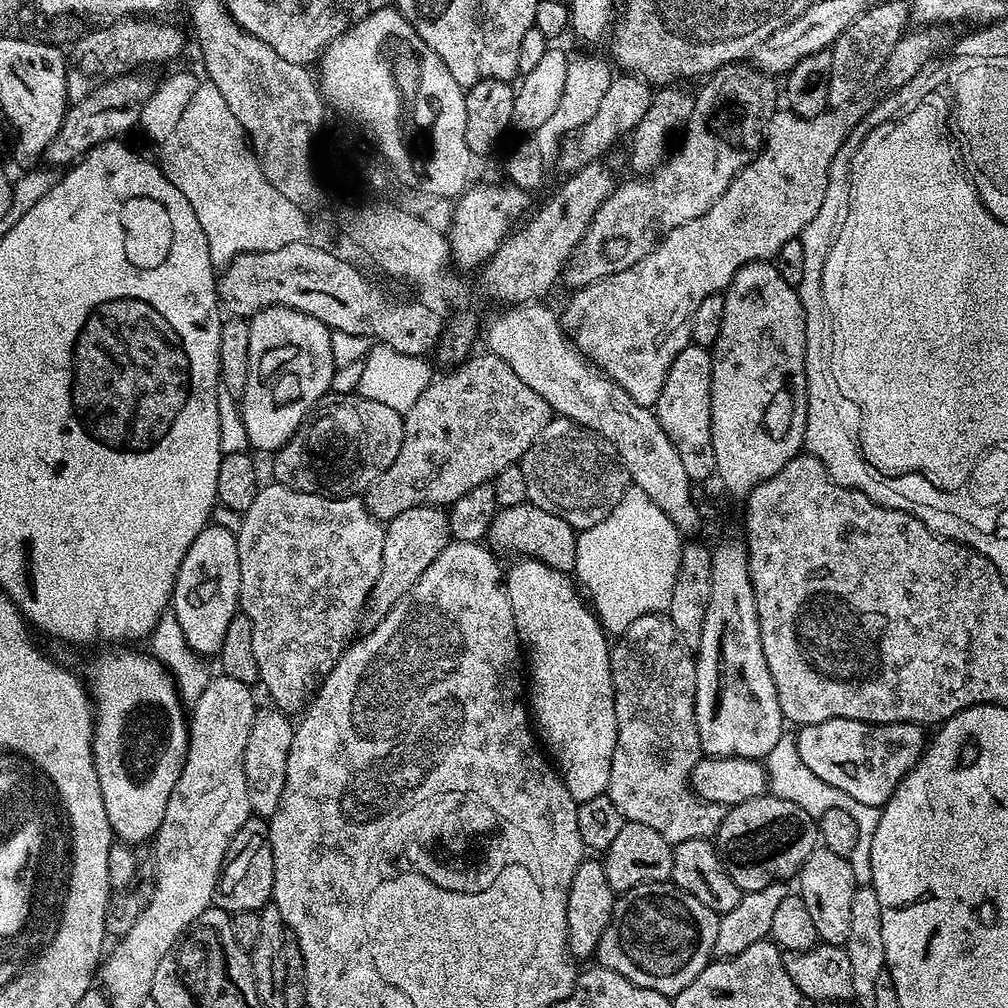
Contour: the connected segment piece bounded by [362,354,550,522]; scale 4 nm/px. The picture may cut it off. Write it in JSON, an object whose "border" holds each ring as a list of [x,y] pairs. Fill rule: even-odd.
{"border":[[[469,355],[449,376],[433,379],[418,394],[418,402],[403,413],[404,441],[398,458],[362,493],[365,508],[381,522],[393,520],[402,510],[425,506],[451,506],[466,490],[486,484],[506,466],[519,464],[550,419],[548,403],[534,394],[502,358]]]}

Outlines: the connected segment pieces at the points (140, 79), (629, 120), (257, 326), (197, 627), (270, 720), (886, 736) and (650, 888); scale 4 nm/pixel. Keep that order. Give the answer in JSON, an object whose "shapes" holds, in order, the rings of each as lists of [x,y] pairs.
{"shapes":[[[[144,74],[116,76],[95,88],[90,95],[75,101],[64,115],[58,134],[54,134],[54,142],[50,142],[46,153],[47,163],[52,166],[71,165],[91,148],[115,141],[123,132],[130,131],[134,126],[136,128],[140,124],[141,108],[154,89],[153,81],[140,75]]],[[[631,74],[613,75],[609,88],[602,98],[602,106],[586,123],[567,133],[558,145],[560,168],[564,174],[571,174],[582,170],[582,166],[595,164],[601,159],[603,152],[608,152],[620,139],[627,137],[642,122],[642,114],[650,110],[653,89],[639,76]]],[[[264,308],[248,320],[250,326],[250,374],[244,396],[238,401],[244,432],[256,448],[275,453],[306,417],[329,395],[336,356],[332,353],[333,333],[318,318],[293,308]]],[[[216,522],[194,538],[186,558],[176,575],[176,585],[172,591],[170,610],[186,634],[186,642],[195,652],[205,658],[212,658],[219,653],[222,638],[226,638],[226,626],[234,618],[240,602],[240,567],[238,566],[238,542],[233,529],[223,528]]],[[[275,706],[257,707],[254,722],[250,722],[250,738],[246,738],[244,773],[246,790],[253,813],[260,818],[271,818],[278,810],[282,790],[286,786],[286,758],[290,754],[294,724]]],[[[830,718],[826,722],[803,725],[795,733],[801,762],[830,786],[837,787],[851,798],[867,806],[883,808],[884,803],[894,794],[902,778],[920,761],[926,747],[925,729],[919,724],[867,724],[850,718]]],[[[671,882],[662,884],[643,884],[623,893],[617,899],[610,922],[602,934],[594,953],[599,967],[609,968],[630,983],[642,986],[646,990],[658,990],[658,994],[675,998],[679,992],[686,990],[698,974],[713,959],[714,942],[718,938],[718,922],[720,916],[710,910],[710,906],[702,906],[694,894],[686,894],[686,890],[677,888]]]]}

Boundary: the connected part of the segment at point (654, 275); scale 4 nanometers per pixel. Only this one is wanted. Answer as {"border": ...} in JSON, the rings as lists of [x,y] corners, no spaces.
{"border":[[[863,98],[851,100],[837,108],[829,107],[827,112],[818,114],[814,118],[795,116],[791,110],[777,110],[766,125],[764,147],[730,182],[730,186],[714,201],[710,210],[706,210],[706,214],[670,230],[667,236],[663,237],[660,243],[652,249],[652,252],[646,254],[646,258],[634,262],[634,266],[630,266],[626,270],[618,270],[618,274],[610,274],[605,280],[587,284],[585,288],[575,289],[569,295],[572,297],[569,298],[564,313],[562,311],[559,313],[558,319],[560,327],[564,329],[564,335],[571,340],[573,347],[580,352],[585,360],[599,368],[609,380],[613,380],[615,384],[624,388],[626,394],[630,394],[630,398],[634,398],[634,402],[638,402],[643,408],[655,406],[658,402],[658,394],[662,394],[662,382],[666,382],[666,374],[670,370],[674,358],[692,339],[692,315],[694,310],[698,310],[702,298],[710,298],[710,294],[715,292],[723,293],[739,268],[746,266],[752,260],[771,261],[778,254],[778,250],[782,250],[782,246],[786,242],[799,237],[800,231],[806,226],[806,222],[810,222],[814,218],[814,214],[818,214],[818,209],[822,206],[822,198],[826,198],[826,182],[830,178],[830,166],[834,154],[838,154],[842,142],[848,137],[848,132],[854,126],[861,124],[869,111],[870,104],[867,104]]]}

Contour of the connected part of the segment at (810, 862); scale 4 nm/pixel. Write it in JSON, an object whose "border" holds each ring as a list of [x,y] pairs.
{"border":[[[817,846],[800,868],[799,880],[798,895],[802,902],[806,902],[806,910],[810,910],[817,937],[825,944],[847,945],[850,934],[850,902],[857,890],[849,857],[839,856],[834,854],[834,850]]]}

